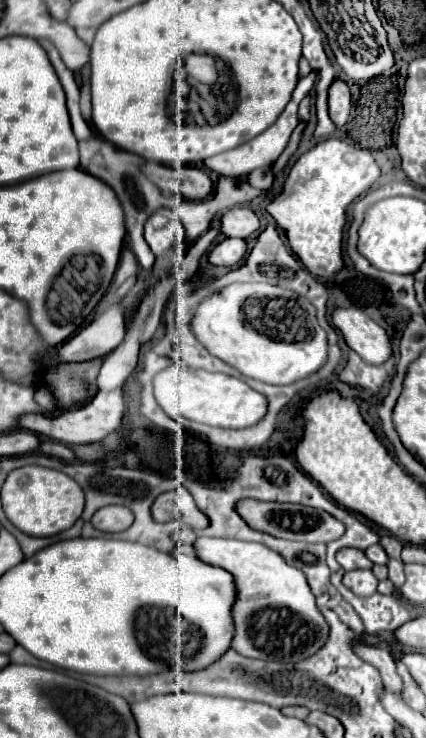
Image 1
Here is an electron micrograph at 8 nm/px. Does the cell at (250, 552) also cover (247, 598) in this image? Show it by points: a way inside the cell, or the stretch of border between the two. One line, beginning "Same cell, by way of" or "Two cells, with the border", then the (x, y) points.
Same cell, by way of (243, 575)

